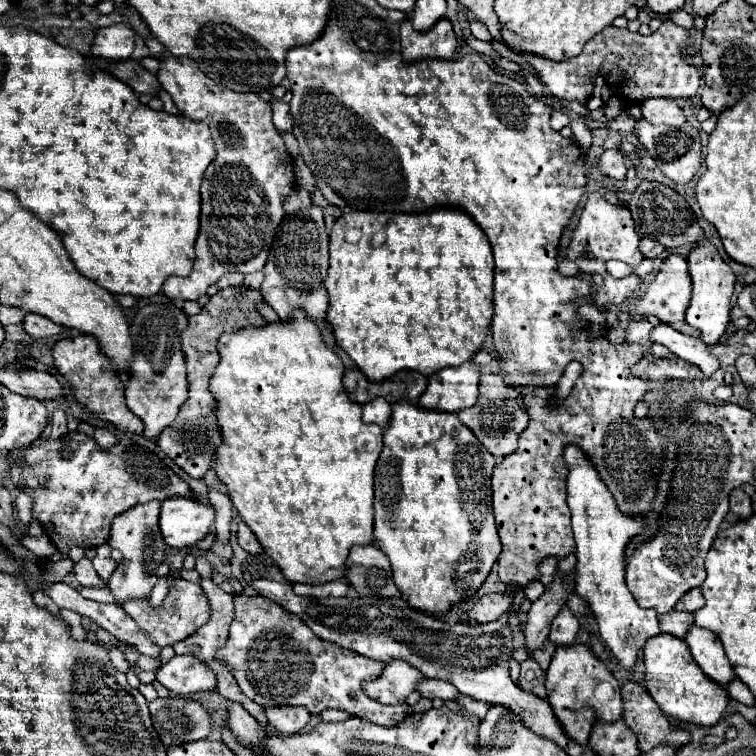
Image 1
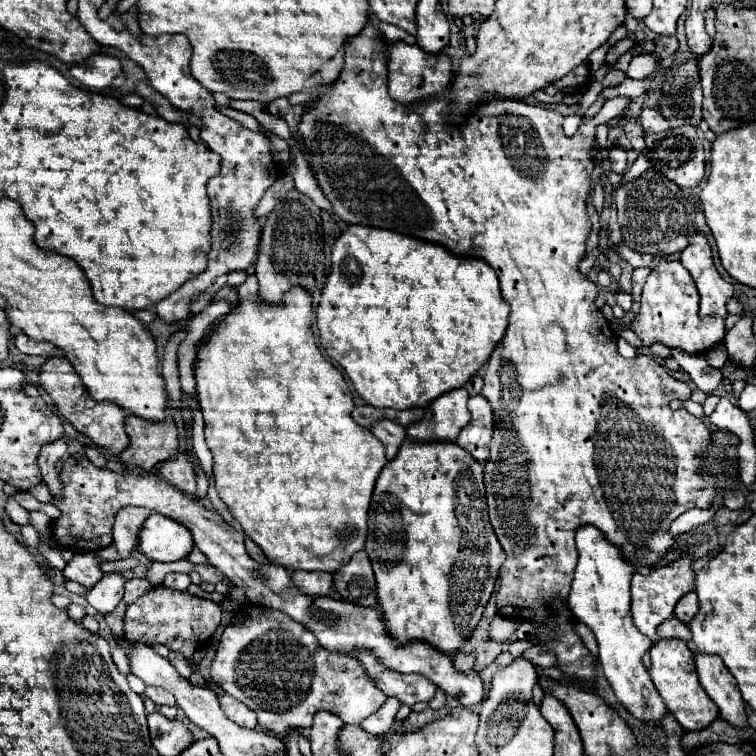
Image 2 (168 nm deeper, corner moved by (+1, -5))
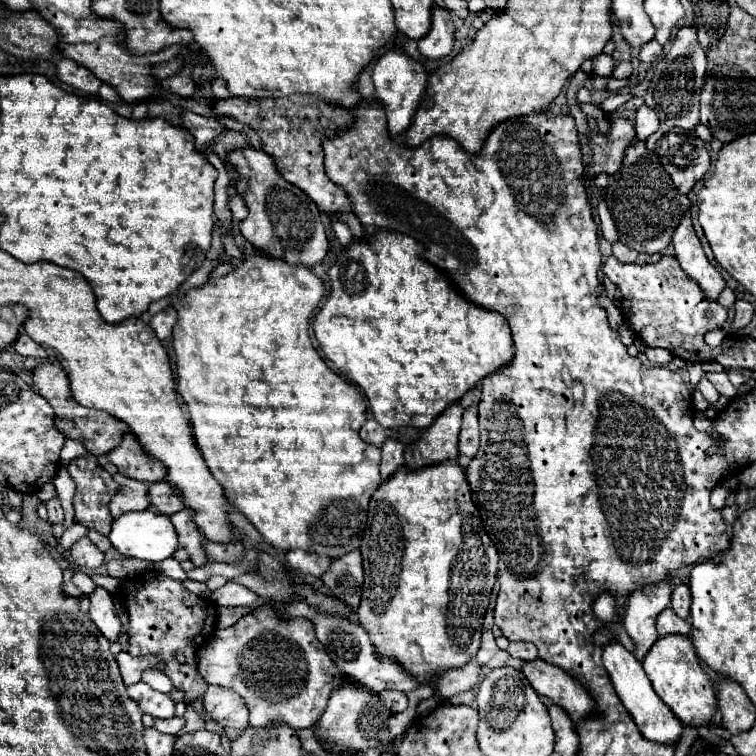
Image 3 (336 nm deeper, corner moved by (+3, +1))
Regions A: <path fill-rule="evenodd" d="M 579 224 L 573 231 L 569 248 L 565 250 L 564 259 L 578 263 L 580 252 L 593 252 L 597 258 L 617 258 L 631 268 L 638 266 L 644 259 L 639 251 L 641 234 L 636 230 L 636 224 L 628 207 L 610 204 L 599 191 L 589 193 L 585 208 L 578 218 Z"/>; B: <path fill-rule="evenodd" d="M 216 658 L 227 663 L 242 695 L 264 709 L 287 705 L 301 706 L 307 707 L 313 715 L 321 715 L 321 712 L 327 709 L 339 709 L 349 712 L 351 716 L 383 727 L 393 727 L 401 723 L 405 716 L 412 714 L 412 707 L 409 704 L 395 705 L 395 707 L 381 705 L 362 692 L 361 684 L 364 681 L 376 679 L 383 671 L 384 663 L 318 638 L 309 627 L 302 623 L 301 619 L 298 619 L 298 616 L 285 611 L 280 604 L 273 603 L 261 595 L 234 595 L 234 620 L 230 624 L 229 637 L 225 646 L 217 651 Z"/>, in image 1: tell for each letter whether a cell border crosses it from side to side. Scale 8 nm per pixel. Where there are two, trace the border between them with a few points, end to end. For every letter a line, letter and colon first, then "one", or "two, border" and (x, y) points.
A: one
B: one

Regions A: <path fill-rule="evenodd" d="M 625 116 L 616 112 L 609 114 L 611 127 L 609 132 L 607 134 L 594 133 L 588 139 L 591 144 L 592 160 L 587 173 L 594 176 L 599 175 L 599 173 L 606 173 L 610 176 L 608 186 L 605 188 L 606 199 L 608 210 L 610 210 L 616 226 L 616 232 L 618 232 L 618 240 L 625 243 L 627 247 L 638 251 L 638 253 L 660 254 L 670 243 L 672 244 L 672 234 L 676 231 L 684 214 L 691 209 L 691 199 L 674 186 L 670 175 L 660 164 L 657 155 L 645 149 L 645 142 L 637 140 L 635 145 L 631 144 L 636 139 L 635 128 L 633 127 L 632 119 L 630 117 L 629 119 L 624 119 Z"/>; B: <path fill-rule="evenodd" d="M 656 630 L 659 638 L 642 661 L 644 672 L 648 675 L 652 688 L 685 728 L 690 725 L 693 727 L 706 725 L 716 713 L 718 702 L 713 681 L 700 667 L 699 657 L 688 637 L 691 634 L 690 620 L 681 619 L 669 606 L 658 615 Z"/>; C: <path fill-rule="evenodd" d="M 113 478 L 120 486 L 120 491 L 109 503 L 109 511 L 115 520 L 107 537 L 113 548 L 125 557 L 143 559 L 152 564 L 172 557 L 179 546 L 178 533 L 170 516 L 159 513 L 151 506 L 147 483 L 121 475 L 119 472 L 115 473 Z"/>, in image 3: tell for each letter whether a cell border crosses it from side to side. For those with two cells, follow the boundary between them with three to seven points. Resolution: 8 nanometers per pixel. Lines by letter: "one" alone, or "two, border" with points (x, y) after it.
A: two, border (632, 146), (624, 152), (621, 164), (610, 176)
B: two, border (687, 636), (673, 633), (659, 637)
C: two, border (151, 507), (125, 512), (115, 520)

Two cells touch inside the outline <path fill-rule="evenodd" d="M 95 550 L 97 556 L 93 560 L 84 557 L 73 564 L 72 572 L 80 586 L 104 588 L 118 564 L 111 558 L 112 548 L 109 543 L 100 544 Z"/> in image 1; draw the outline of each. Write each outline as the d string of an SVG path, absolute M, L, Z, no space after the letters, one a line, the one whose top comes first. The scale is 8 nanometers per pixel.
M109 543L100 544L95 548L97 556L93 558L92 564L97 571L97 575L108 583L109 577L112 577L113 572L116 570L118 564L113 558L111 558L111 546Z
M83 558L76 564L73 564L72 572L75 574L77 583L83 587L104 588L106 583L101 577L97 575L95 567L93 567L92 560Z

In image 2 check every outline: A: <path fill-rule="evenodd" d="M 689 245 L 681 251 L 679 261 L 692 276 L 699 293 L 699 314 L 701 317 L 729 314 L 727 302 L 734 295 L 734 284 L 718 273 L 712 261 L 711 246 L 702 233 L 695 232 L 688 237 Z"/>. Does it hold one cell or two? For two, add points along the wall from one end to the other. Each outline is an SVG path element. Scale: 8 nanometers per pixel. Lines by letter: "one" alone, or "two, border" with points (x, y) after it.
A: one

